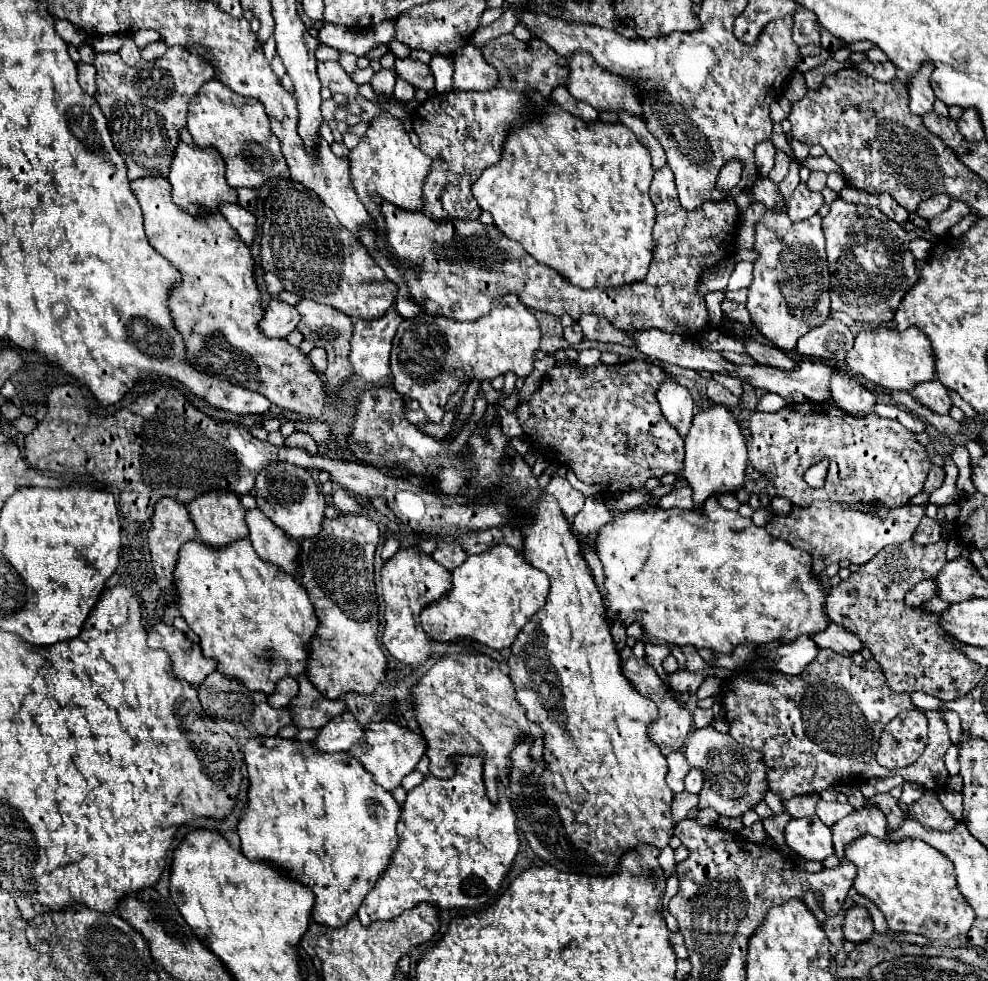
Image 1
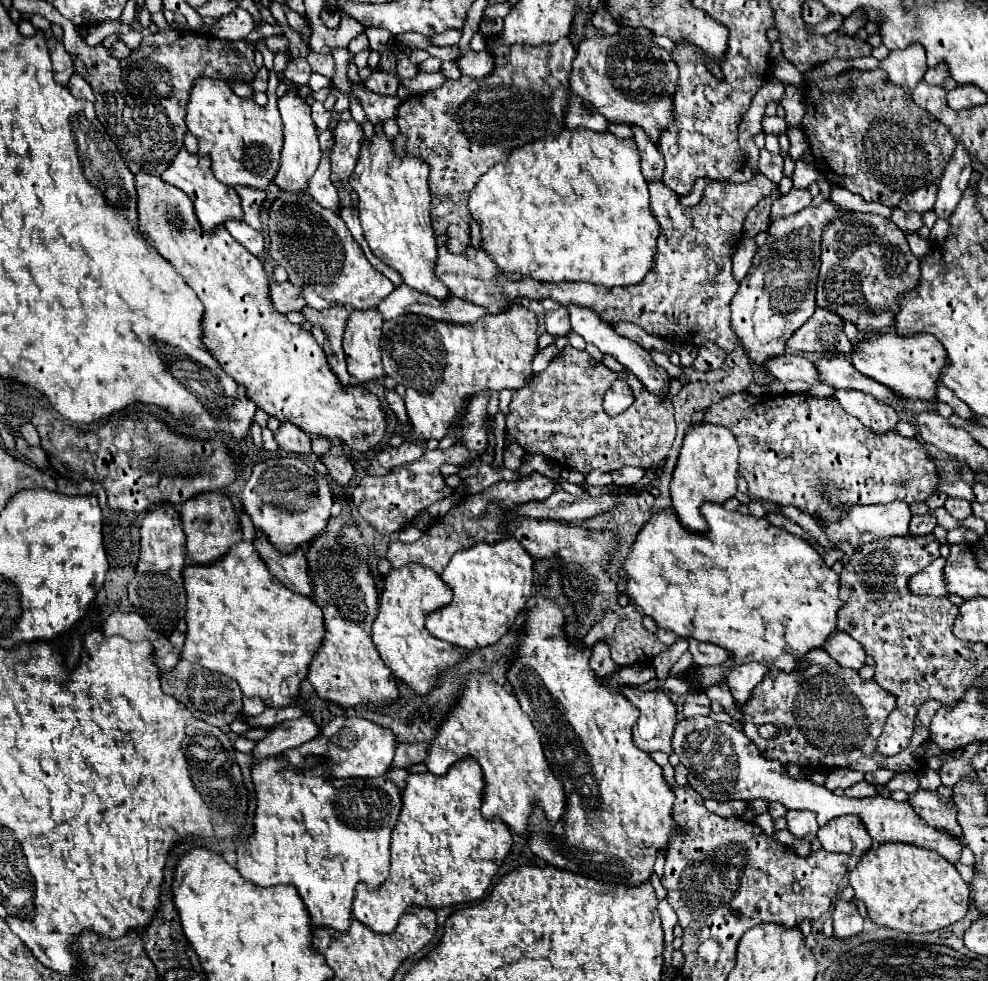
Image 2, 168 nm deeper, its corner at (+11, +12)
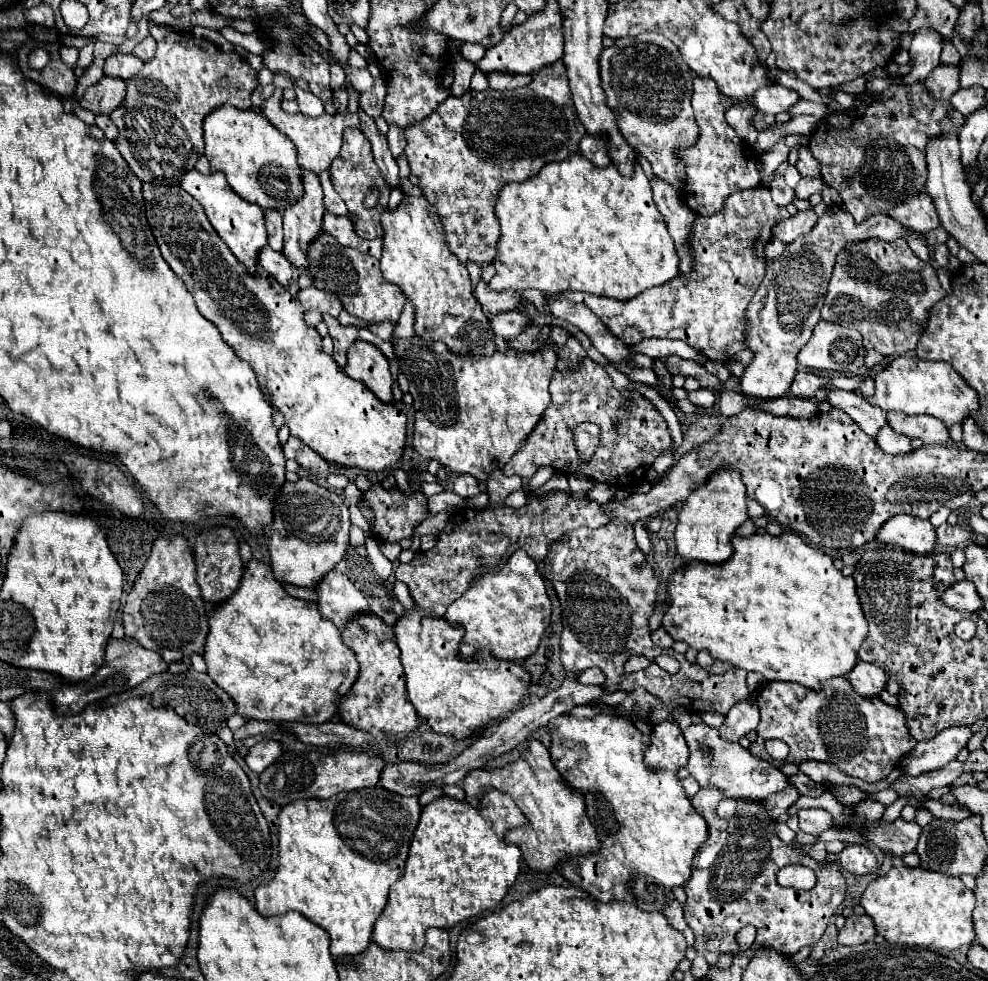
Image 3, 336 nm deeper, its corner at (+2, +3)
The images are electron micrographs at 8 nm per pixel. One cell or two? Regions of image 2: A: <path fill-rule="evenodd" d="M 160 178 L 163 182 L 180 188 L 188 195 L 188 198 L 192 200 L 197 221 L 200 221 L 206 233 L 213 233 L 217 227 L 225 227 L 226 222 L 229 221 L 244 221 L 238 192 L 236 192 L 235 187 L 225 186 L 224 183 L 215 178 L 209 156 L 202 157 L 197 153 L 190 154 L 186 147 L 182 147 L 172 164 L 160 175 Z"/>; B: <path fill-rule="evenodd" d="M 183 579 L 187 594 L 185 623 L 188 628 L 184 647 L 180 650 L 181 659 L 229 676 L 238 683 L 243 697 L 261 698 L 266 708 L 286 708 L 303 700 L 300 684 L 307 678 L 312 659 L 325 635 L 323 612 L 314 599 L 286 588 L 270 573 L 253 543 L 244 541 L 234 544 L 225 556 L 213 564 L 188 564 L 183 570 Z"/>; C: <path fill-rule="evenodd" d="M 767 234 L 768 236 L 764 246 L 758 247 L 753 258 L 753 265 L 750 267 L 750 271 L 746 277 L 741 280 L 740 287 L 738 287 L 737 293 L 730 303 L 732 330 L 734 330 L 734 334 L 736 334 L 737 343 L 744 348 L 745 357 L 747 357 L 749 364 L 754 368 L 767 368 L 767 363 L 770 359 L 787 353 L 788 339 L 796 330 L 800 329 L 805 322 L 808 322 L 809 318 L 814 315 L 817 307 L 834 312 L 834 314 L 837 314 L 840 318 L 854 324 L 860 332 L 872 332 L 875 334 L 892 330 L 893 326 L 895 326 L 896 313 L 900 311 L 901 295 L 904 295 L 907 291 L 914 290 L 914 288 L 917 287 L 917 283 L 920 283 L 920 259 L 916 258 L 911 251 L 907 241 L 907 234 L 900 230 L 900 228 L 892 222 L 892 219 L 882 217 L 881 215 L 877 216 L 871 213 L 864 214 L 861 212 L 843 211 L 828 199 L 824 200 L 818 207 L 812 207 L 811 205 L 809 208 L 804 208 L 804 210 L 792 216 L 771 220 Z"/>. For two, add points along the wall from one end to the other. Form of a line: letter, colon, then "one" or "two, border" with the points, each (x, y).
A: one
B: one
C: two, border (842, 210), (821, 234), (820, 265), (815, 287), (815, 303), (817, 306)

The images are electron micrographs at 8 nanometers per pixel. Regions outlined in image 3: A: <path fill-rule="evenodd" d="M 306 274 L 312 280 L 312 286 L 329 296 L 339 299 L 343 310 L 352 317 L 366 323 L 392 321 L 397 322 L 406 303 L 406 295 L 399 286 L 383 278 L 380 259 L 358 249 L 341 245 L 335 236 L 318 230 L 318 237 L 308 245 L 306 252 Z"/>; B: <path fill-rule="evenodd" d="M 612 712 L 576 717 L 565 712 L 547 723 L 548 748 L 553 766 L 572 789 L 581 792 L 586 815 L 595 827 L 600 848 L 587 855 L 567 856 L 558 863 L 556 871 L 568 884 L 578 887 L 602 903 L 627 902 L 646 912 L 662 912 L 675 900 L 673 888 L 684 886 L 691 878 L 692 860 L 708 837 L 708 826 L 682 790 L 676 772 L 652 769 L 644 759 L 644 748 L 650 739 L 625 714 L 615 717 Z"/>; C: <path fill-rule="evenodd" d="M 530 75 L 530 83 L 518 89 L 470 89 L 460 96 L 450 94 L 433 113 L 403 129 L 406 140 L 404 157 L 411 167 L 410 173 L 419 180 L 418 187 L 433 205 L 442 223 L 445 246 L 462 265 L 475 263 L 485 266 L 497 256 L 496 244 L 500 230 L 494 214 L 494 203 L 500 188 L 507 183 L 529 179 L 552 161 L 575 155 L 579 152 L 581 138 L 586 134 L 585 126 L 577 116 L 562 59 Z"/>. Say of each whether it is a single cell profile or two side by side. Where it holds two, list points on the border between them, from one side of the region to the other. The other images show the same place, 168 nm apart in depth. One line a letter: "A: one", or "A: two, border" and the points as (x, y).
A: one
B: one
C: one

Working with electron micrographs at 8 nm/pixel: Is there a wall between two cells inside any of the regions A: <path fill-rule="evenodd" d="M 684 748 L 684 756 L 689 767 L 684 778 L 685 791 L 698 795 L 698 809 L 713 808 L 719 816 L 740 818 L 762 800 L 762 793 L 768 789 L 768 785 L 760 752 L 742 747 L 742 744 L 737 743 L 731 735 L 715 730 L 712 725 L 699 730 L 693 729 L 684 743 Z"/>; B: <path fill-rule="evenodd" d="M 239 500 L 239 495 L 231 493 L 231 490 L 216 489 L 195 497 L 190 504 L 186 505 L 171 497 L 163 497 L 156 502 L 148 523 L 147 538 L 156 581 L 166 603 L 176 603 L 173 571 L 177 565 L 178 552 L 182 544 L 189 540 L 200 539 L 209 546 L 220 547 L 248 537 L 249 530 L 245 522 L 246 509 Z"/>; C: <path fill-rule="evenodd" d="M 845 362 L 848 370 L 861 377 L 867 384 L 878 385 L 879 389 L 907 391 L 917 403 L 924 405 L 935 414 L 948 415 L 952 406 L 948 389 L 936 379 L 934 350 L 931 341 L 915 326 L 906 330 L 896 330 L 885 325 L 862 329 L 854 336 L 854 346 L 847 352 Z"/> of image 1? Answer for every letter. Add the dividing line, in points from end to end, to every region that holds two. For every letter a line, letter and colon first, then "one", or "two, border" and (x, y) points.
A: two, border (689, 768), (693, 766), (703, 775), (703, 784), (698, 794)
B: two, border (186, 505), (188, 515), (196, 529), (198, 538)
C: two, border (935, 379), (919, 381), (912, 388), (906, 390)

